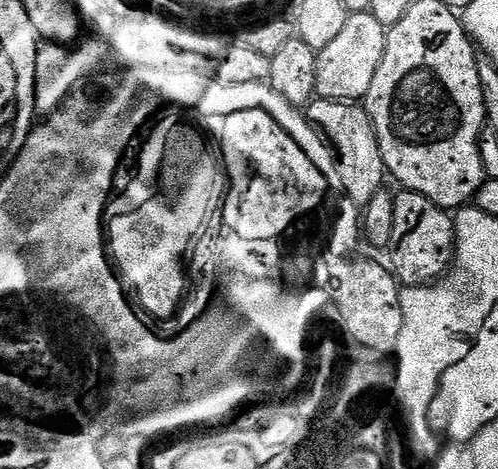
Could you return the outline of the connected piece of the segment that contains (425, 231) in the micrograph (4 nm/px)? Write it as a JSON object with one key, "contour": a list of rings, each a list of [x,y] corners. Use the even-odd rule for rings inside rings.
{"contour":[[[399,192],[393,198],[393,232],[389,247],[390,269],[404,287],[426,286],[451,269],[455,257],[455,219],[423,195]]]}

